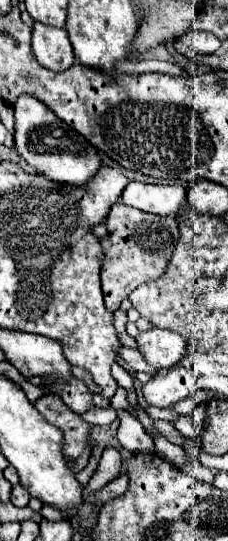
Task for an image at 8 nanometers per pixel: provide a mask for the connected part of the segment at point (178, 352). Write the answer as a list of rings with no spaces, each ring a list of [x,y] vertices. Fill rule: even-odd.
[[[159,328],[139,332],[135,336],[135,342],[145,362],[155,370],[161,370],[179,362],[185,356],[185,348],[187,348],[187,342],[179,334],[169,330],[159,330]]]

